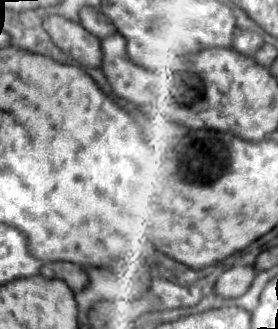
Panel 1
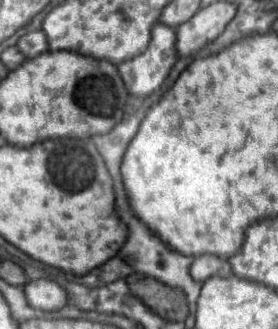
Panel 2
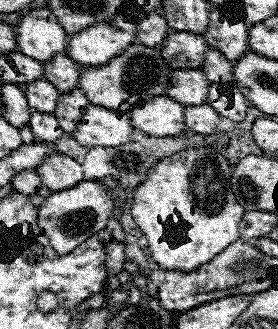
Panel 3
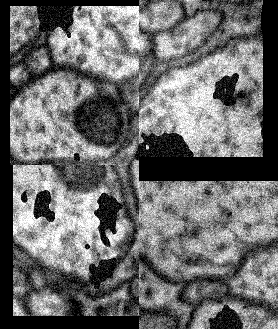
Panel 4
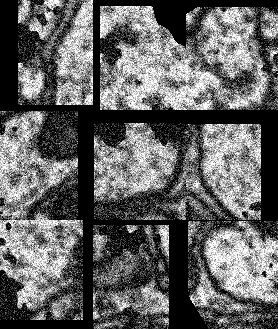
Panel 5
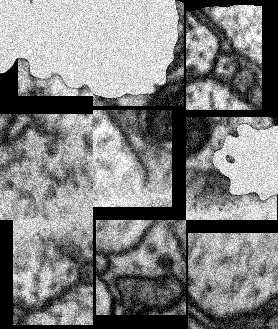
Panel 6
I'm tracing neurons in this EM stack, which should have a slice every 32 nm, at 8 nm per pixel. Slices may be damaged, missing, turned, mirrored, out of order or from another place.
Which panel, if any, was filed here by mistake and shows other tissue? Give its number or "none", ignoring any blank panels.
3

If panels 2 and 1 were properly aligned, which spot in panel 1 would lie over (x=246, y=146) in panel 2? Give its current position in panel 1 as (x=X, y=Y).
(x=30, y=151)

